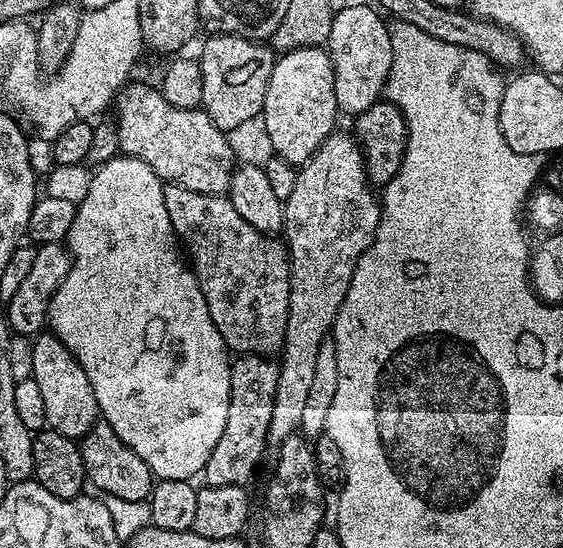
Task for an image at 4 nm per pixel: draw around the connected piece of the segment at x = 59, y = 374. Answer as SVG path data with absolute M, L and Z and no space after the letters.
M45 330L32 340L34 366L32 380L38 382L38 390L44 400L46 409L46 425L49 429L74 441L81 441L84 436L101 419L98 398L94 398L94 386L90 386L90 378L86 378L86 370L82 370L80 360L70 354L68 347Z

